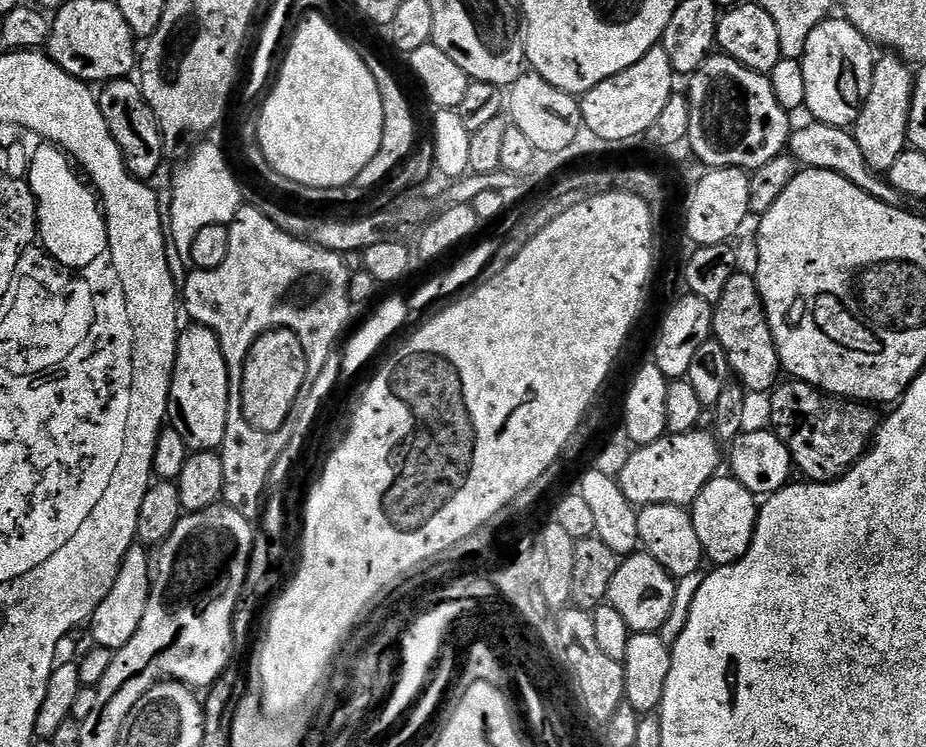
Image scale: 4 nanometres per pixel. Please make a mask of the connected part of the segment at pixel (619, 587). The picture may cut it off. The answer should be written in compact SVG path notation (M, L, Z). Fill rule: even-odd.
M640 550L635 554L623 557L617 563L614 570L614 578L611 579L608 590L607 603L622 614L633 634L638 632L659 633L662 622L670 615L670 609L674 606L674 590L676 580L661 564L654 562L648 553Z

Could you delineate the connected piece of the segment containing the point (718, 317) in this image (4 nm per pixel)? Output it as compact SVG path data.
M737 270L726 282L722 298L712 310L712 335L726 350L726 358L732 367L732 376L749 392L771 393L782 376L780 355L766 318L764 303L756 285L755 275Z

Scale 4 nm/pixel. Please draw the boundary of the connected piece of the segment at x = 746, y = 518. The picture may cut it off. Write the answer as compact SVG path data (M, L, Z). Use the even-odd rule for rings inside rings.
M717 474L698 494L690 506L694 530L698 532L698 542L702 542L705 557L713 565L733 564L748 552L756 529L757 497L746 486L728 474Z

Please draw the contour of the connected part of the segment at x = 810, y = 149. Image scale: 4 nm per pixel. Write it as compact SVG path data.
M819 122L807 123L801 128L799 125L788 137L787 151L796 159L797 165L842 174L842 178L854 182L854 186L866 190L874 198L878 198L895 208L899 208L905 203L906 197L898 190L894 190L894 186L889 184L881 173L870 170L870 166L866 166L866 158L862 155L855 135L848 128L839 128Z

